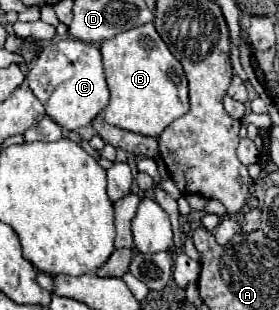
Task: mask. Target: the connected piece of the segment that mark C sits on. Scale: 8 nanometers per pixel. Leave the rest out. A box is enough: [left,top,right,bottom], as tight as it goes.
[27,39,109,131]

